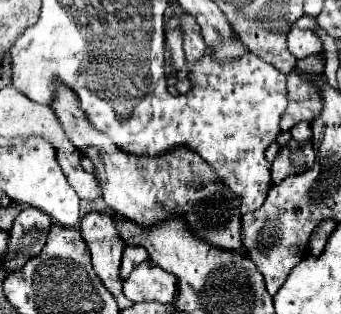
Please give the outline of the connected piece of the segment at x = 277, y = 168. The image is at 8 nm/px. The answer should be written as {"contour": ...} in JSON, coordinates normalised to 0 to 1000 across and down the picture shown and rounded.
{"contour":[[[850,449],[839,468],[821,475],[821,494],[798,519],[798,583],[815,589],[845,557],[874,557],[903,545],[927,513],[921,475],[909,455],[868,455]]]}

